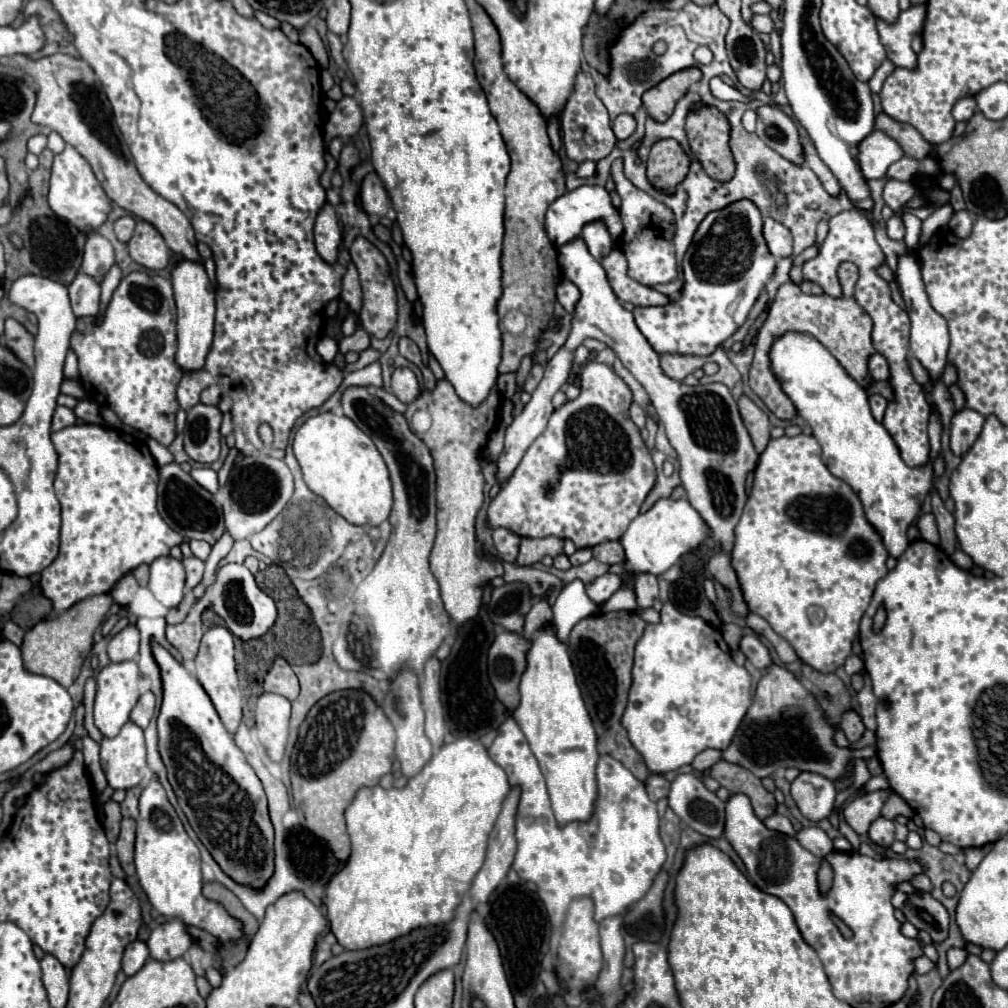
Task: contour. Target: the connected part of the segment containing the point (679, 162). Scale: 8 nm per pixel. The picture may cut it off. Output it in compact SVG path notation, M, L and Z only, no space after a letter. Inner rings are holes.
M661 140L651 148L647 176L657 188L673 192L675 186L687 176L687 170L687 154L679 148L675 140Z

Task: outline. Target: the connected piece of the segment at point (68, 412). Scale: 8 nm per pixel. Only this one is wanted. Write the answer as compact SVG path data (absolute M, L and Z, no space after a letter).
M57 406L55 414L53 414L53 426L51 426L51 428L57 432L57 430L67 428L67 426L71 426L71 424L75 424L75 414L73 414L73 410L71 410L71 408L65 408L65 406Z

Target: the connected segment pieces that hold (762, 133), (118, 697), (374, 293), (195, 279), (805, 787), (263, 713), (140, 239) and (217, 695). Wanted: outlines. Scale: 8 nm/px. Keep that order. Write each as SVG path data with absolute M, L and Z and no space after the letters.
M777 106L757 108L759 120L755 134L783 158L793 164L803 164L803 144L797 130L797 124Z
M135 660L113 662L101 668L97 674L97 696L95 696L95 726L101 730L103 736L117 736L123 724L129 720L133 706L139 700L139 682L141 686L151 686L149 678L139 674L139 666Z
M361 236L355 238L355 242L351 246L351 258L353 258L353 264L357 266L359 278L361 278L363 328L375 338L385 338L397 322L397 292L395 292L395 284L393 284L393 278L389 272L389 264L387 264L385 256L369 240L365 240Z
M181 260L171 268L171 282L175 290L177 342L179 342L175 360L183 370L191 372L195 368L203 368L205 356L211 348L215 326L215 293L205 272L205 266L201 262Z
M801 772L791 784L791 796L797 808L811 822L825 820L831 814L835 794L835 784L815 772Z
M261 694L257 700L255 720L259 742L273 762L281 762L289 736L291 702L279 694Z
M137 222L135 234L127 246L131 258L149 270L163 270L169 264L169 248L163 236L149 222Z
M213 626L203 634L199 654L195 658L197 666L197 680L201 682L203 690L211 698L213 706L217 706L217 714L225 728L235 734L237 726L243 718L241 714L241 690L237 680L237 668L235 668L235 646L233 646L233 634L225 626Z

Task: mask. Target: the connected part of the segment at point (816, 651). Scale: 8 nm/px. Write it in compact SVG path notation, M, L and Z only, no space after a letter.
M799 434L799 436L793 436L793 438L789 438L789 436L771 438L767 448L759 456L757 468L753 472L751 496L745 504L745 510L741 514L739 524L735 526L735 544L733 544L733 550L731 550L731 568L737 574L737 580L739 580L739 586L741 586L741 592L743 592L743 600L749 606L749 610L759 614L761 618L765 618L771 624L771 628L793 646L793 650L797 652L797 656L805 664L813 666L819 672L835 672L845 662L845 658L851 654L851 644L859 634L859 620L861 620L863 612L867 610L867 604L871 602L877 580L881 580L887 574L887 566L885 566L887 556L889 554L887 554L887 548L883 546L883 540L881 540L879 532L865 518L863 504L861 504L859 496L851 490L851 486L847 482L835 478L827 470L827 466L823 464L819 442L813 436L807 436L807 434Z

